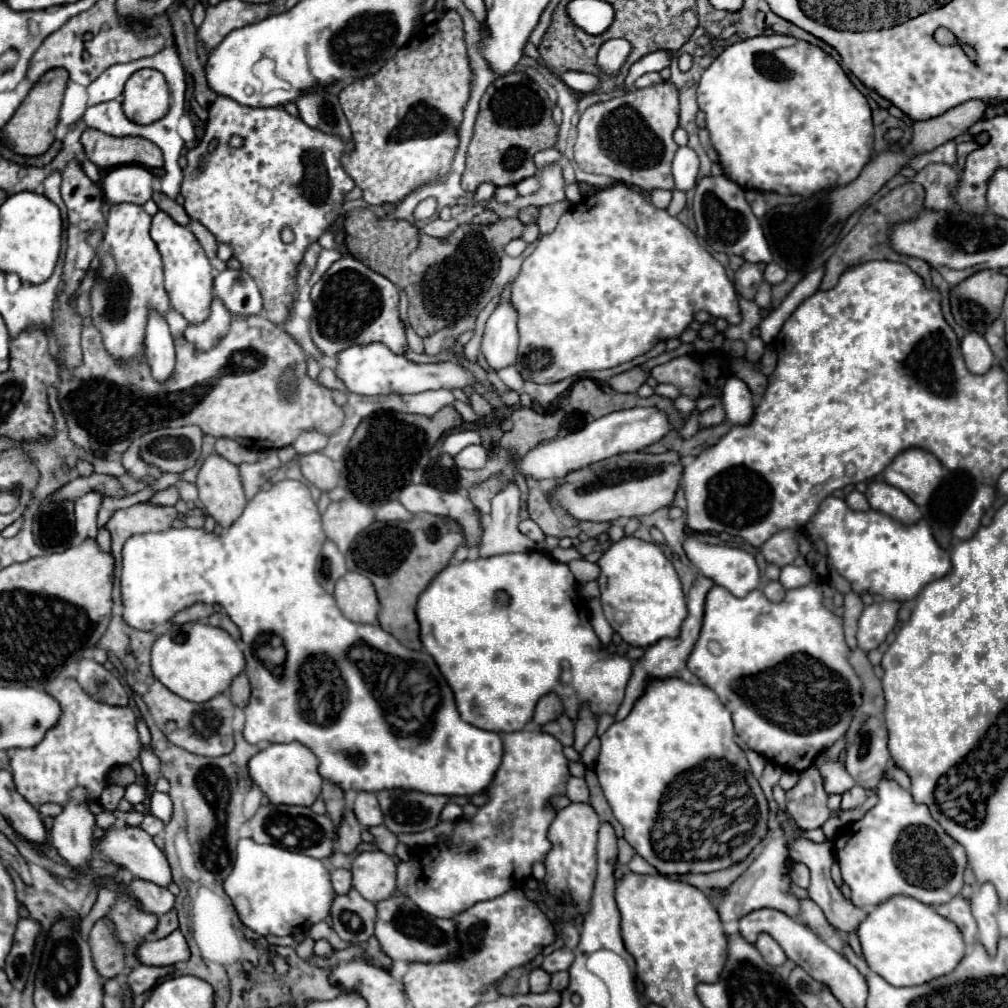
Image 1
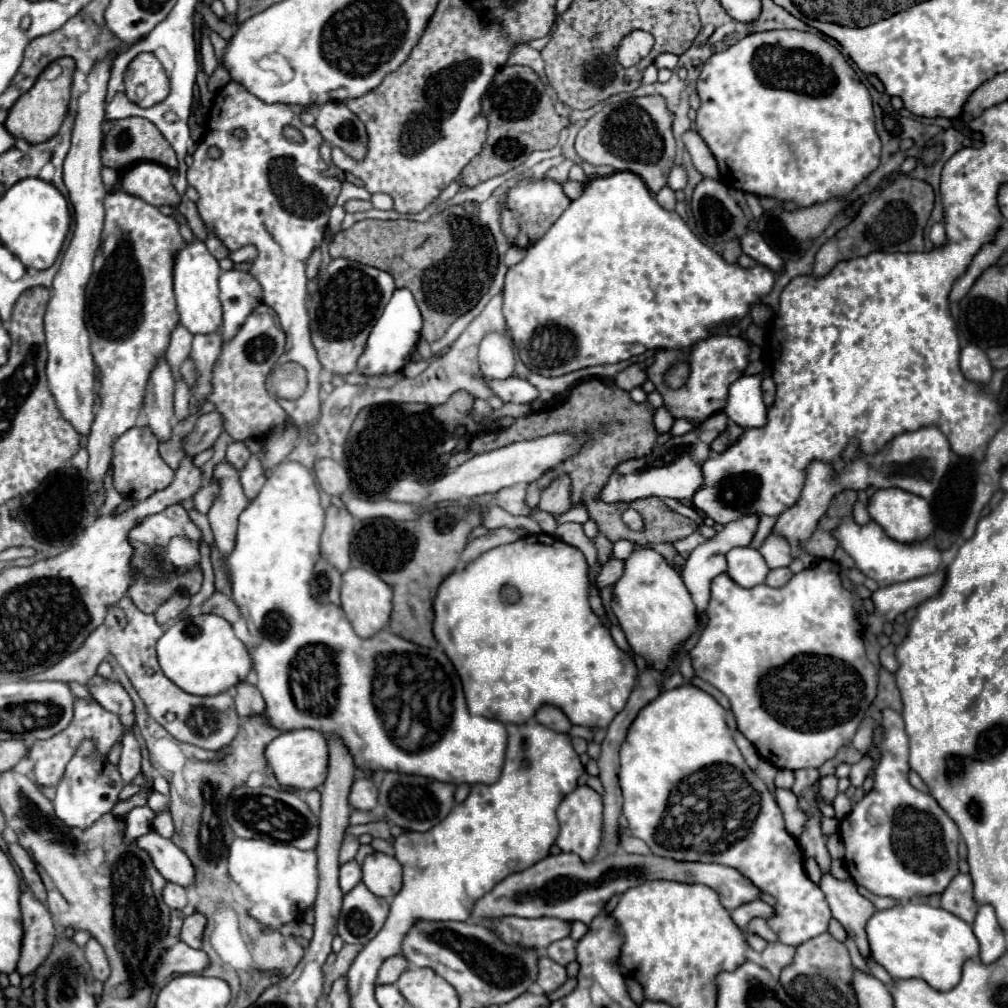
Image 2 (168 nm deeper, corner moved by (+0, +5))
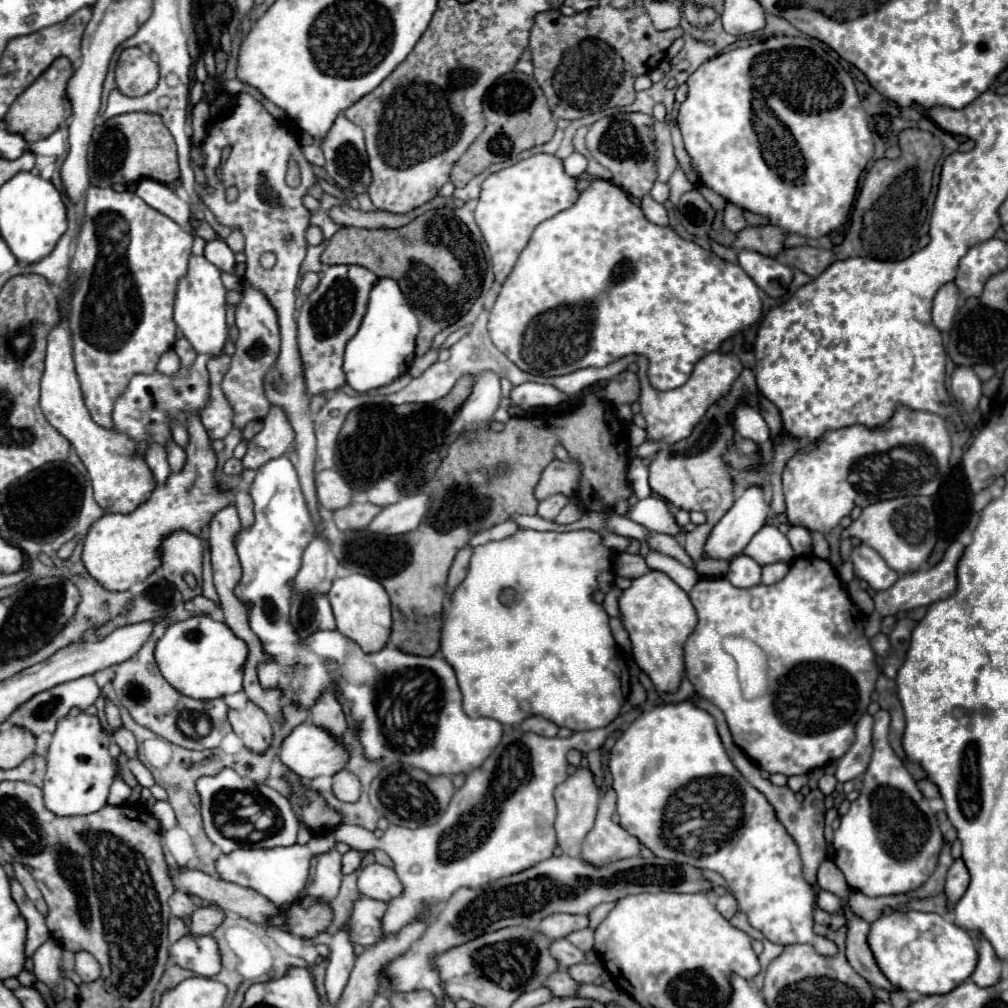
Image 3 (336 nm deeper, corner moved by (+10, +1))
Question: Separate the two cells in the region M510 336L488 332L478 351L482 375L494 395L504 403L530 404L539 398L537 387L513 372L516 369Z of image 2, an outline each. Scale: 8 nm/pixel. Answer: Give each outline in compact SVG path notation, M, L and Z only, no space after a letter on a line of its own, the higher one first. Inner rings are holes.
M488 332L478 351L478 363L485 380L508 379L515 374L515 359L510 336Z
M516 375L508 379L486 380L486 383L504 403L530 404L540 395L537 387Z

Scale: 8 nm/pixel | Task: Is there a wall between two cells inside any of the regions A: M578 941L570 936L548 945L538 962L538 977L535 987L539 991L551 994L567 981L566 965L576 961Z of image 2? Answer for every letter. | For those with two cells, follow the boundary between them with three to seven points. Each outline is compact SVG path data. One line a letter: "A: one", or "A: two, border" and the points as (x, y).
A: two, border (542, 954), (554, 960), (565, 966)

